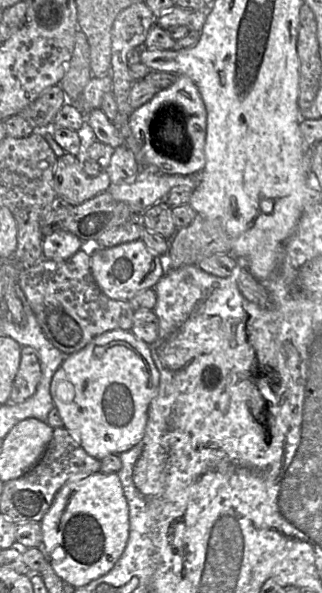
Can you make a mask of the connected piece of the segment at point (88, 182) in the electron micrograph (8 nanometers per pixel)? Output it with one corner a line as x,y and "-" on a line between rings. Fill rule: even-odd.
65,153
58,158
55,167
57,198
73,206
80,205
108,191
112,185
107,167
97,177
89,177
83,170
82,161
82,157

